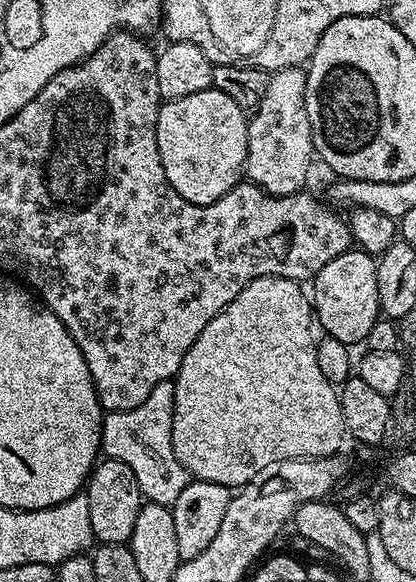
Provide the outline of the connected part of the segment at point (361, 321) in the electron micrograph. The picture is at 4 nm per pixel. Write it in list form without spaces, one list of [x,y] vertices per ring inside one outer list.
[[[350,250],[339,254],[339,258],[331,258],[331,262],[327,262],[327,266],[323,266],[323,270],[319,270],[319,274],[313,277],[311,281],[311,287],[313,287],[313,292],[311,288],[311,303],[316,323],[324,335],[339,338],[339,342],[356,346],[367,338],[367,334],[371,334],[371,326],[375,326],[381,311],[379,289],[376,286],[376,268],[377,260],[368,252]]]

